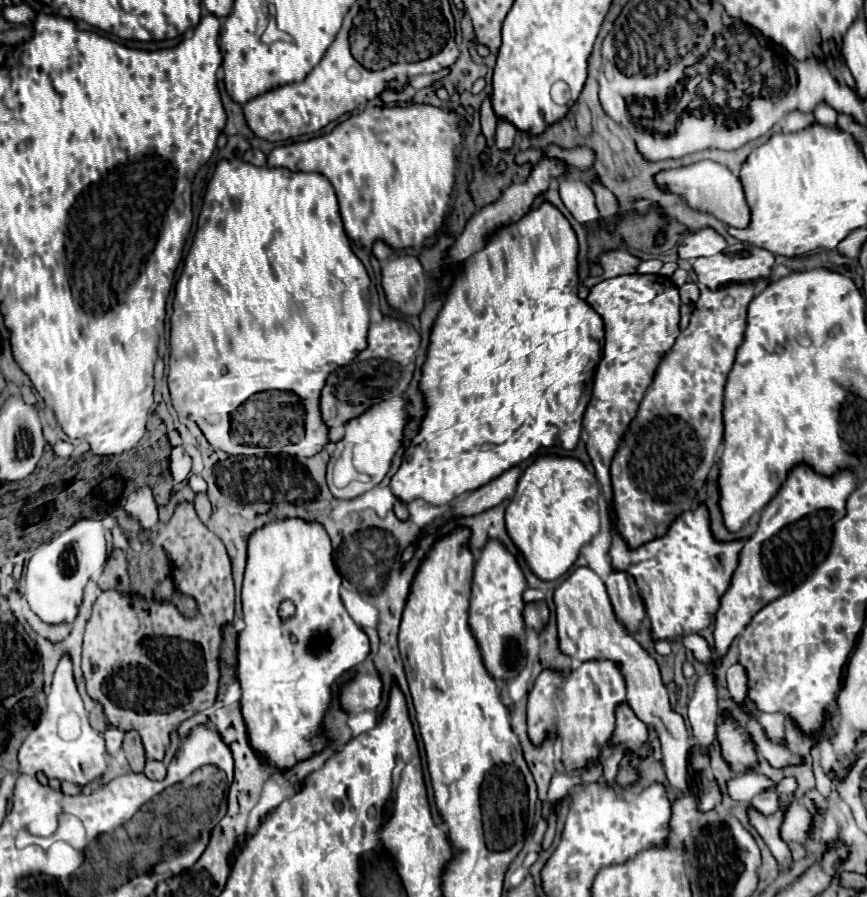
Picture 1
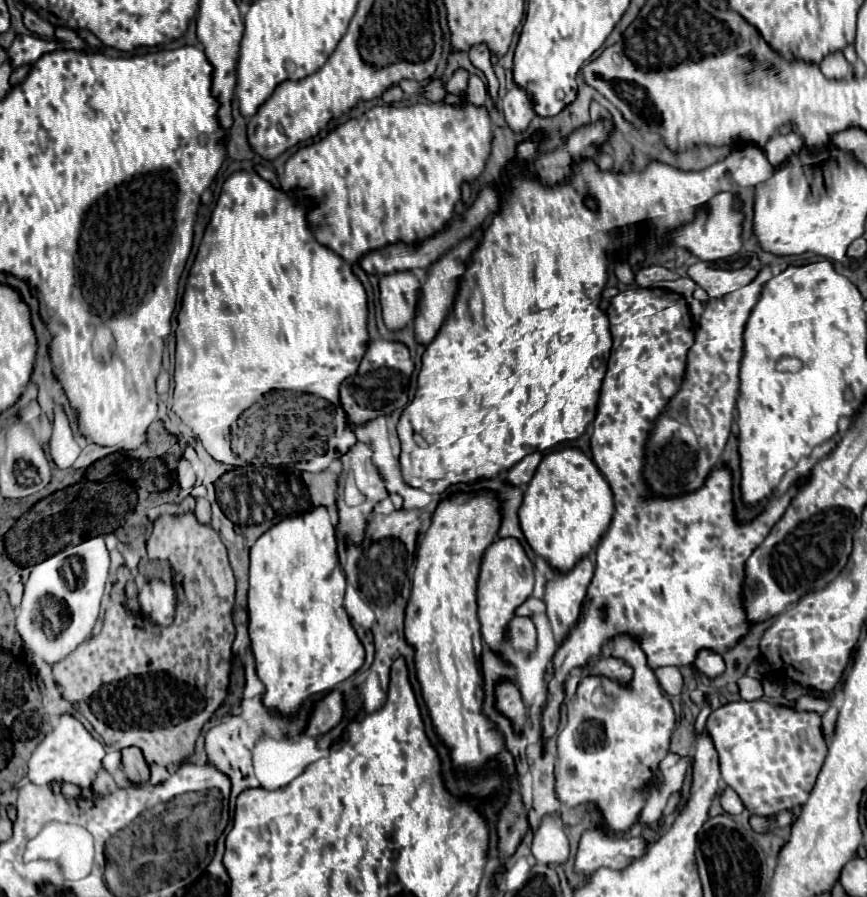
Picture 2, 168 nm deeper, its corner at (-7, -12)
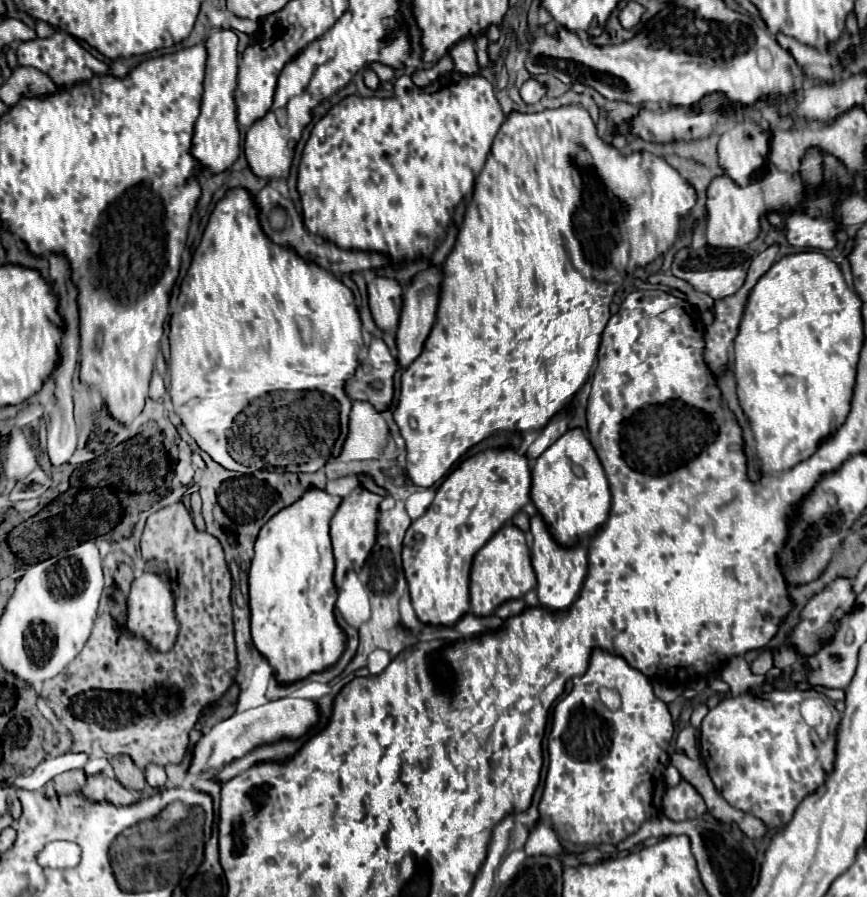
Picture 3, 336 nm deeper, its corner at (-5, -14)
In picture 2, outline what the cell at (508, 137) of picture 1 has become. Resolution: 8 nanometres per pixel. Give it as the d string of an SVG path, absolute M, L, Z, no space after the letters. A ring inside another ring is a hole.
M521 87L507 91L507 95L501 99L501 107L505 113L507 125L517 133L525 131L529 127L531 119L535 117L533 97L529 95L529 91L525 91Z

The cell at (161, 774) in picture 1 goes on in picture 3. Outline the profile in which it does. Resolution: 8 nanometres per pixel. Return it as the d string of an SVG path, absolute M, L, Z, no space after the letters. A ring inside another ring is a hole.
M149 765L149 767L145 769L145 777L147 777L147 783L149 783L151 787L157 787L157 789L163 787L165 781L167 781L165 769L159 767L159 765Z

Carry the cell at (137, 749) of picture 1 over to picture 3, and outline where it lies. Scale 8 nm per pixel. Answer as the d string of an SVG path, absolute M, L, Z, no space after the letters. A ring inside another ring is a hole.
M117 755L111 759L111 763L113 763L115 775L123 787L133 789L133 791L143 791L145 773L133 763L133 759L129 759L129 755Z

